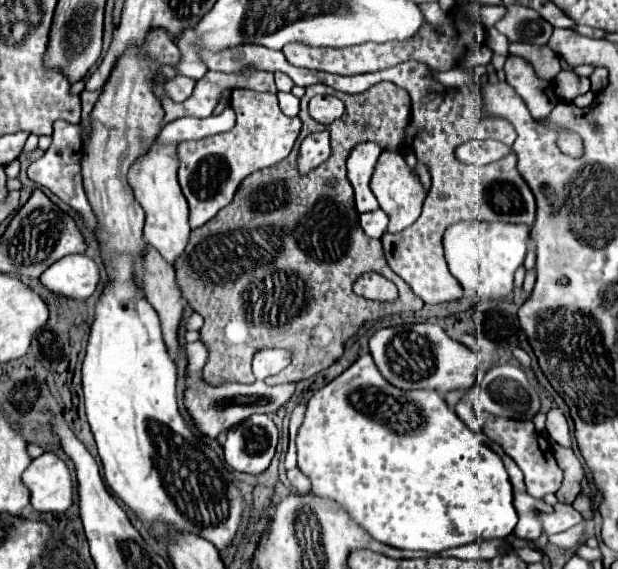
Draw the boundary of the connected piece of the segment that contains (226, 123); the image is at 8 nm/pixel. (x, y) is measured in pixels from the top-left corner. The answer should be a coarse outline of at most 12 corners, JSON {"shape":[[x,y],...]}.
{"shape":[[227,103],[221,115],[181,117],[163,127],[163,143],[203,139],[233,129]]}

